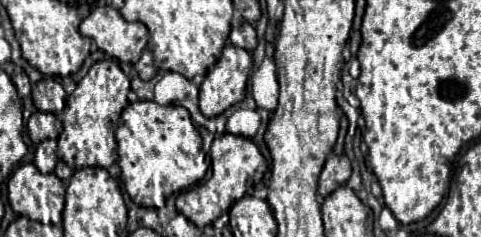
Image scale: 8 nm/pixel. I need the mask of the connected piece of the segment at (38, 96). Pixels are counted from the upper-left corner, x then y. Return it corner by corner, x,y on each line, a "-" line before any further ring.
43,78
32,85
32,99
40,111
60,113
66,105
67,93
53,78

